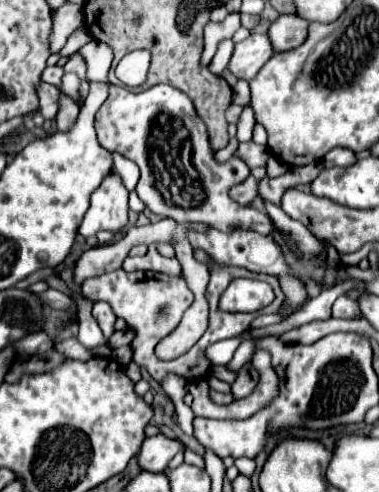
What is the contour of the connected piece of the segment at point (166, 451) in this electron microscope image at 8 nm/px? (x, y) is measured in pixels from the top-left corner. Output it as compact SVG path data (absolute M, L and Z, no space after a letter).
M157 435L157 437L147 437L137 453L137 463L143 471L151 471L151 473L163 473L167 463L171 461L171 457L179 451L185 449L185 445L181 441L173 441L165 435Z

